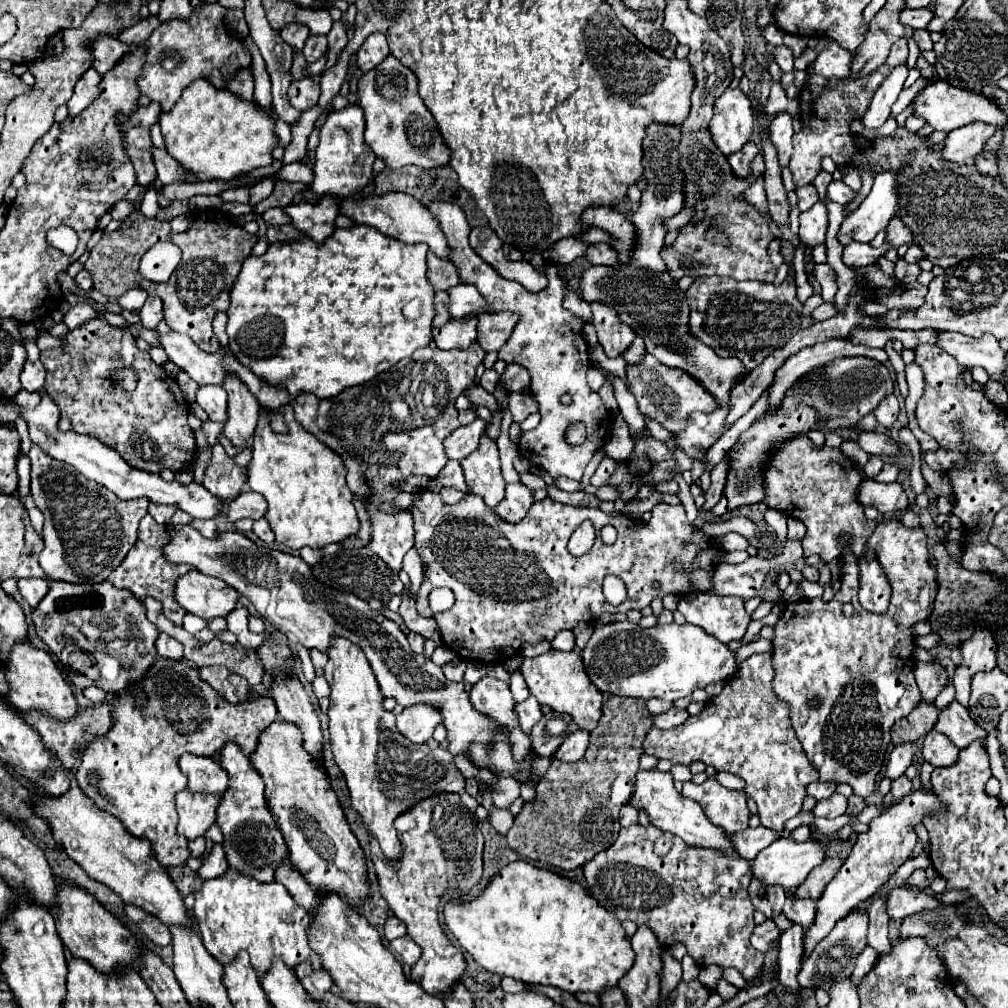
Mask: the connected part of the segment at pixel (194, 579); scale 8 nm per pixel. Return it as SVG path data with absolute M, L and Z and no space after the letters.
M188 571L176 581L174 597L180 607L202 619L226 617L238 601L238 593L220 579Z

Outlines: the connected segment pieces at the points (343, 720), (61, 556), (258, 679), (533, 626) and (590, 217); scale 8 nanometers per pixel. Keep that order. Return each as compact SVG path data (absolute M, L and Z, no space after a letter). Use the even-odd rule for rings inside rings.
M334 635L330 639L330 647L328 647L328 665L324 667L324 677L330 685L330 709L328 709L328 717L330 717L330 743L332 743L332 753L334 753L334 761L340 767L340 771L346 777L348 789L350 789L350 799L352 799L352 807L362 815L364 825L368 827L368 831L372 835L376 835L376 839L380 841L380 849L384 851L384 855L388 859L398 859L402 847L400 841L396 837L394 831L394 819L398 817L398 813L408 811L410 805L436 795L440 791L454 791L462 797L462 803L470 809L476 811L478 801L474 797L470 797L464 791L464 777L462 773L454 767L452 763L452 753L446 747L438 747L436 751L432 751L426 743L412 743L408 741L398 729L396 729L396 717L392 711L386 711L382 707L384 695L378 687L376 675L370 667L370 661L366 659L366 655L360 653L360 647L350 643L348 639L342 639L338 635Z
M32 445L32 497L44 513L44 549L40 567L50 579L70 583L98 583L122 563L136 543L138 523L148 513L148 499L118 499L114 493L102 493L94 481L82 479L72 467L56 461L40 447Z
M144 597L144 599L142 599L142 603L144 603L146 613L148 613L146 617L150 617L150 621L152 621L152 623L162 631L162 633L168 633L170 637L178 639L178 641L184 645L184 657L186 657L188 661L196 663L196 667L206 667L206 665L224 665L224 667L226 667L226 669L230 669L232 673L236 673L236 675L244 677L244 679L250 683L250 687L256 687L256 685L260 685L260 683L262 683L262 665L258 663L258 657L254 655L254 651L244 649L240 643L230 645L230 643L224 643L224 641L220 641L220 639L212 639L212 641L208 641L208 643L198 641L194 635L186 633L182 627L176 627L176 625L174 625L166 615L164 615L162 605L160 605L158 601L154 601L152 597Z
M422 491L420 499L410 505L414 515L414 529L416 529L416 549L422 557L422 563L428 567L428 575L418 591L416 609L422 617L434 617L438 629L442 633L444 645L456 651L464 659L476 661L504 661L514 657L524 643L536 643L540 639L552 641L558 631L574 629L576 623L592 623L598 621L604 613L628 613L632 609L642 611L652 603L654 597L664 595L690 595L690 593L704 593L714 591L714 569L722 563L726 551L716 549L710 537L692 525L686 519L686 511L682 505L670 507L666 503L658 503L652 509L650 521L634 521L626 515L606 515L602 509L584 509L574 505L558 503L550 497L544 501L536 501L530 507L530 513L520 523L506 523L498 519L498 515L486 507L486 503L478 495L466 495L456 505L446 505L440 501L438 493ZM590 519L594 523L596 535L606 523L614 523L618 529L618 541L614 545L604 545L600 537L592 549L582 555L574 557L568 551L568 539L572 531L584 521ZM606 575L618 575L628 587L626 603L612 607L606 603L602 595L602 579ZM658 581L660 587L654 589L652 583ZM434 587L450 587L456 595L456 603L452 609L434 615L428 605L428 595Z
M596 207L586 211L582 221L612 233L612 237L616 239L612 247L618 251L620 261L622 263L630 261L630 251L634 247L634 225L622 213L618 213L612 207Z

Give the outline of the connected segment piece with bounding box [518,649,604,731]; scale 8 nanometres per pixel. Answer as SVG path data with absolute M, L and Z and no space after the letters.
M552 649L544 655L538 657L520 657L520 673L524 675L530 693L542 703L552 707L554 711L560 713L570 713L574 717L574 721L580 725L580 729L592 731L598 725L598 719L602 715L602 693L598 691L598 687L594 687L594 683L590 681L584 663L582 663L582 655L578 651L558 651Z

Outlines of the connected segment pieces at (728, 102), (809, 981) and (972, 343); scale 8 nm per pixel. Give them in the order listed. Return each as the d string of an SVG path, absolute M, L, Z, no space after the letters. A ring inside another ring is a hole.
M726 89L714 103L710 133L724 155L736 153L752 137L754 115L750 97L740 89Z
M850 913L844 919L840 919L838 925L830 931L830 935L824 937L814 947L814 951L808 955L808 959L804 959L800 975L798 975L800 987L812 987L812 989L822 987L828 991L834 983L848 979L854 971L856 957L866 947L866 931L868 931L868 913Z
M940 331L936 345L942 347L946 353L950 353L960 365L964 367L984 367L990 375L990 379L1000 381L1002 373L1002 361L1004 355L1000 351L998 339L992 335L982 335L980 339L970 339L966 335L950 333L950 331Z

